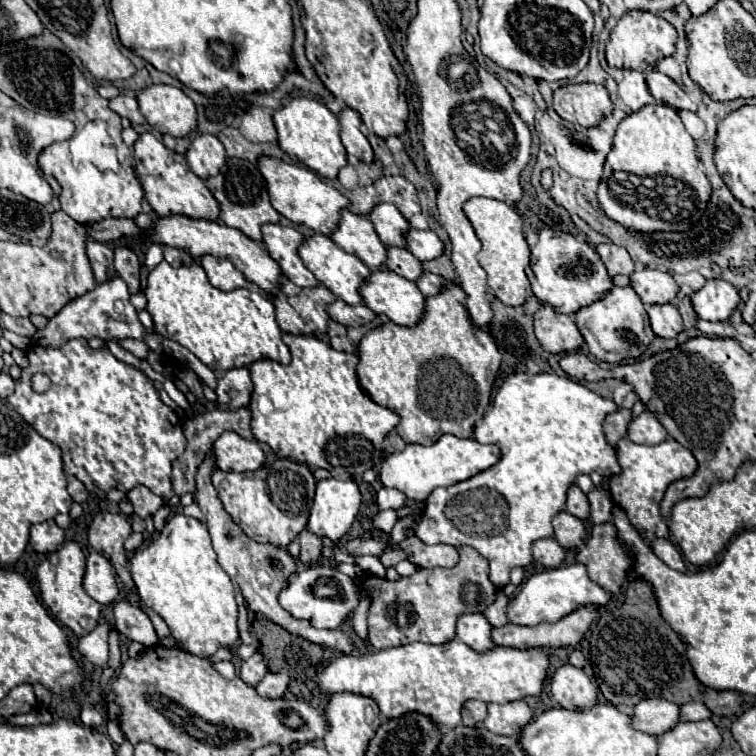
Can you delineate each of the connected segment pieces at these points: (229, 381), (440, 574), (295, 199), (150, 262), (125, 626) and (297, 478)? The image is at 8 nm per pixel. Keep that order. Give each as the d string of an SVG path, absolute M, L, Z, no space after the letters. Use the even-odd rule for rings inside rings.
M246 366L232 368L232 370L224 372L218 380L218 388L216 388L218 406L222 410L234 410L234 408L240 408L240 406L248 406L252 390L254 390L254 384L252 384L252 378L250 378L250 370ZM230 390L236 390L238 394L234 398L230 398L228 396Z
M466 552L466 554L462 554L460 562L458 562L454 568L418 570L416 574L412 574L412 576L402 576L402 578L398 578L398 580L388 580L388 578L374 576L374 574L370 574L370 572L362 572L362 576L360 576L360 590L364 590L364 592L366 592L366 596L368 596L368 598L370 598L370 602L372 602L372 608L368 608L368 634L370 634L370 642L372 642L372 646L374 646L376 650L392 648L392 646L402 646L402 644L410 644L410 642L444 644L444 642L448 642L448 640L452 640L452 638L456 636L456 620L458 620L458 616L460 616L462 612L484 612L484 610L486 610L486 606L494 602L496 592L498 592L498 588L496 588L494 584L490 584L490 580L488 580L488 560L486 560L486 558L482 558L482 556L480 556L480 554L476 554L476 552Z
M260 156L258 170L266 180L272 206L282 216L286 216L288 220L292 220L296 224L304 224L316 232L322 232L326 236L330 236L334 232L334 228L338 224L338 212L342 212L348 206L348 200L336 188L324 184L322 178L314 170L310 170L306 166L298 166L298 164L288 164L274 156Z
M154 244L148 246L148 252L146 252L146 258L144 258L144 264L142 264L142 272L140 272L140 285L142 292L144 291L144 288L146 288L147 277L148 274L150 274L150 270L152 270L156 264L162 262L162 256L160 256L158 248L160 248L160 246L154 246Z
M120 600L114 604L114 628L122 634L126 634L130 640L140 642L144 646L154 646L158 644L156 630L146 616L146 612L140 606L132 606L126 600Z
M276 458L274 462L266 462L262 468L254 472L240 472L240 474L224 472L216 468L212 472L212 484L226 512L232 516L232 520L242 528L246 536L250 536L260 544L274 544L278 548L286 548L306 528L308 516L310 516L310 500L314 500L314 490L316 490L316 478L312 476L310 468L306 464L298 464L288 458Z

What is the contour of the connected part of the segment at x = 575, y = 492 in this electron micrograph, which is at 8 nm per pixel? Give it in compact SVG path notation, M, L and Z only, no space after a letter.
M572 484L570 490L568 490L568 502L566 502L566 510L574 516L578 516L580 520L586 520L588 514L590 514L590 502L586 498L586 494L576 486Z

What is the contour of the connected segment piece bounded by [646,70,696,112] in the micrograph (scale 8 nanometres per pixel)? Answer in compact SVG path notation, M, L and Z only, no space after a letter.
M650 72L646 76L646 82L648 82L648 88L652 92L652 96L672 108L678 108L678 110L690 110L690 112L696 112L696 104L686 96L686 92L672 80L668 78L666 74L660 74L660 72Z

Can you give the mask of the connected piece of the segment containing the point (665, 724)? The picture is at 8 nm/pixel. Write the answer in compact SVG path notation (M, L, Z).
M648 698L634 706L630 718L634 730L646 732L650 736L660 736L678 724L678 714L680 706L662 698Z

